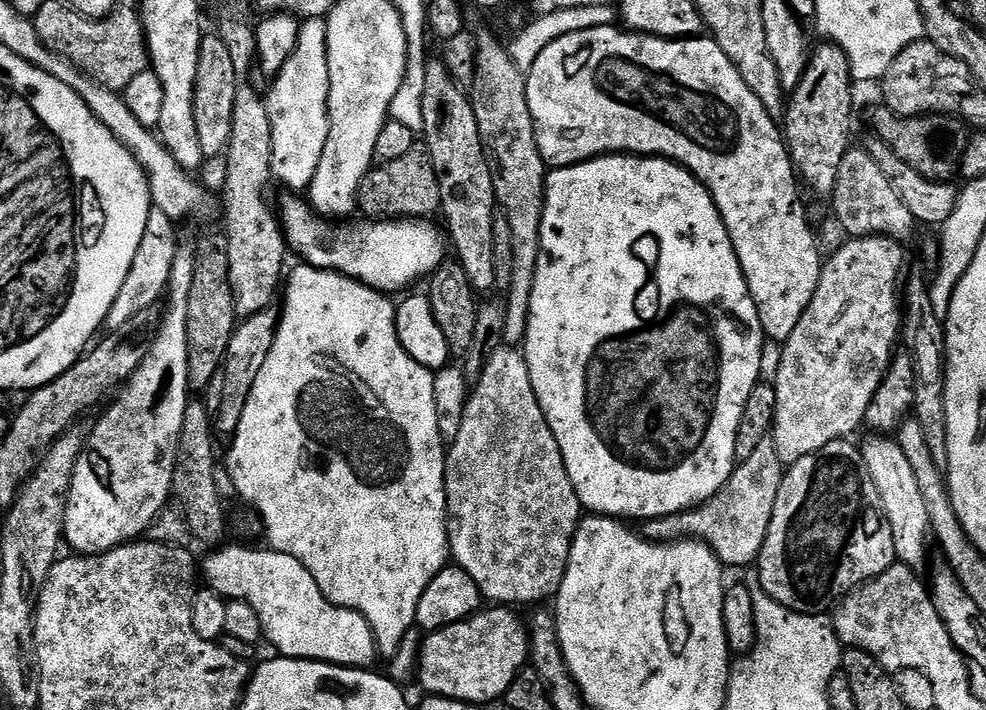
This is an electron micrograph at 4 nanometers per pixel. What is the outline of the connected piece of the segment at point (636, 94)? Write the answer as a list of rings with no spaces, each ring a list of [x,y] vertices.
[[[607,24],[601,28],[587,28],[586,30],[578,30],[574,34],[566,34],[562,38],[558,38],[554,42],[550,42],[550,46],[546,46],[546,50],[542,50],[542,54],[538,54],[538,62],[534,62],[534,66],[526,73],[526,79],[528,85],[526,86],[526,98],[528,99],[528,105],[530,106],[530,114],[532,115],[532,121],[534,122],[534,130],[536,131],[536,141],[538,142],[538,150],[542,154],[545,165],[552,168],[568,168],[571,164],[581,164],[584,160],[594,160],[598,156],[607,156],[609,154],[635,154],[637,156],[659,156],[666,160],[675,160],[676,163],[687,168],[696,179],[701,180],[706,187],[708,187],[708,193],[712,195],[712,200],[716,204],[716,208],[720,212],[720,216],[724,219],[724,225],[726,230],[730,234],[732,239],[732,245],[736,251],[736,257],[740,263],[740,269],[742,274],[746,278],[748,283],[748,293],[752,295],[752,301],[756,304],[758,310],[758,318],[762,322],[762,330],[765,337],[769,341],[777,340],[777,342],[783,342],[790,338],[790,334],[794,334],[794,328],[798,326],[798,322],[802,318],[802,314],[810,306],[810,302],[814,298],[814,290],[818,290],[818,282],[820,281],[820,269],[822,267],[822,255],[820,256],[820,248],[816,245],[816,236],[812,233],[812,228],[808,225],[808,216],[804,213],[804,208],[800,205],[800,192],[796,189],[798,185],[798,173],[793,165],[791,155],[788,151],[787,143],[782,135],[781,129],[778,127],[777,121],[764,109],[762,102],[754,94],[754,90],[750,90],[750,86],[742,78],[742,74],[736,68],[736,64],[730,57],[721,50],[720,45],[716,43],[715,39],[707,38],[665,38],[663,36],[646,36],[638,32],[631,30],[625,30],[620,26],[613,26]]]

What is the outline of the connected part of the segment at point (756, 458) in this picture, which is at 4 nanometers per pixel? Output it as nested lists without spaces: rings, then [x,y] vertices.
[[[767,438],[750,458],[739,461],[726,486],[722,486],[722,490],[706,503],[673,516],[657,516],[651,521],[651,539],[662,544],[677,540],[703,540],[712,547],[721,564],[729,569],[755,565],[761,559],[760,551],[770,530],[774,502],[778,502],[778,490],[784,481],[785,471],[786,465],[780,459],[776,445]]]

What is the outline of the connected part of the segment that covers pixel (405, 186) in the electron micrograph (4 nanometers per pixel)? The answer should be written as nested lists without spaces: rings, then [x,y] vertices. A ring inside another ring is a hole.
[[[413,154],[398,158],[389,164],[373,167],[368,177],[362,182],[358,197],[359,207],[364,208],[368,218],[395,218],[398,220],[419,220],[432,218],[441,211],[440,183],[436,170],[427,155]]]

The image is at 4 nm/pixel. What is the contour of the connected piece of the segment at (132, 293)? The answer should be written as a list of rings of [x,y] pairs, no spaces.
[[[153,207],[152,213],[148,215],[148,221],[144,223],[142,242],[138,246],[138,254],[134,254],[134,262],[130,266],[130,274],[126,274],[126,282],[114,302],[114,306],[108,311],[107,327],[125,328],[131,325],[135,316],[155,309],[160,295],[163,297],[168,290],[168,279],[172,277],[174,260],[176,258],[177,225],[162,210]]]

